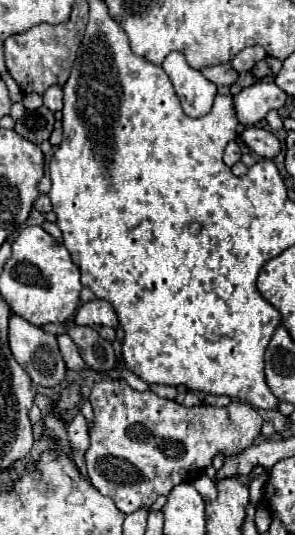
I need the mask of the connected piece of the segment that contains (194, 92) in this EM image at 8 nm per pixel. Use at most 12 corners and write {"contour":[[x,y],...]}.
{"contour":[[182,53],[162,67],[188,117],[212,109],[216,85]]}

